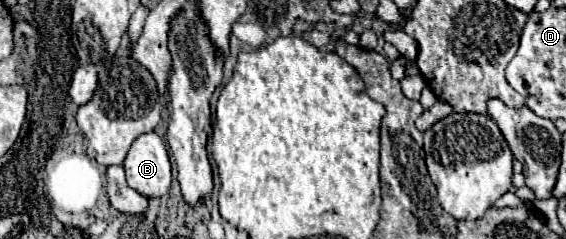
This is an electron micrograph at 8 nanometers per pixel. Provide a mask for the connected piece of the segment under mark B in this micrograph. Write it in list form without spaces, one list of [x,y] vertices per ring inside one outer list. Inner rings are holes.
[[[141,134],[125,158],[127,184],[147,198],[161,198],[171,188],[171,164],[165,142],[155,134]]]

